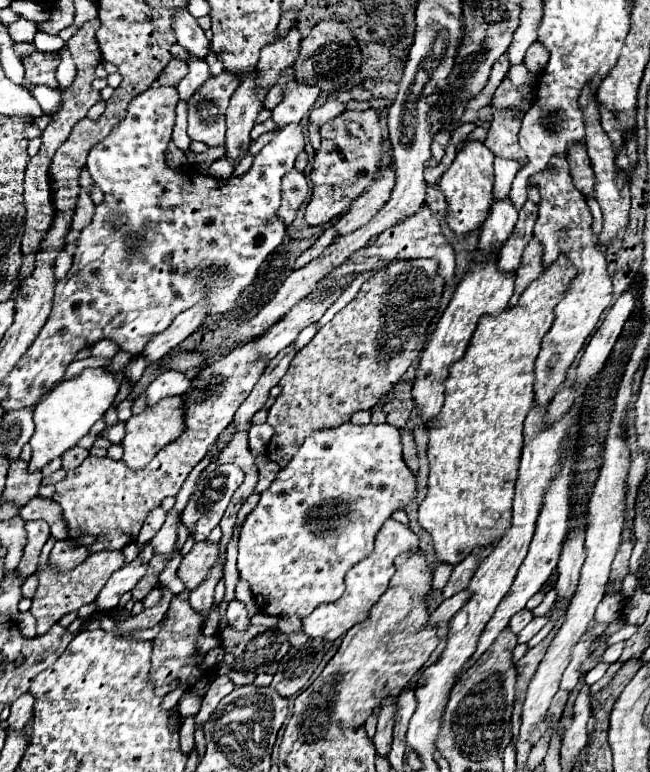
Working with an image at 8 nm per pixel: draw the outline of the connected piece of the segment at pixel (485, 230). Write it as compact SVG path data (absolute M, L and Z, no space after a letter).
M510 196L506 198L494 198L492 206L488 210L488 218L482 224L480 230L480 242L478 248L480 250L498 250L506 236L510 234L510 228L514 228L518 220L518 210L514 208Z

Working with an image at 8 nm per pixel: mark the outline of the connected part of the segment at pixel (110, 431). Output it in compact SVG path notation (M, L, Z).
M116 422L114 426L106 426L106 428L102 430L102 436L108 438L110 442L114 442L114 444L122 442L122 436L124 436L124 422Z

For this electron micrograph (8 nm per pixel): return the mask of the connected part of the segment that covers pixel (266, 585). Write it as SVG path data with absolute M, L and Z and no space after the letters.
M346 422L340 428L328 428L328 430L318 430L312 436L308 436L304 440L304 444L300 446L300 450L294 454L294 458L280 468L280 472L276 474L276 480L270 484L268 490L262 492L258 506L246 516L242 528L240 528L240 546L238 546L238 572L240 578L246 580L250 584L250 590L254 594L256 606L260 612L268 614L268 616L308 616L318 604L324 602L334 602L342 596L344 592L344 576L346 572L358 564L362 558L366 558L372 548L374 548L374 538L380 530L380 526L396 512L396 510L404 510L408 504L412 504L416 498L416 478L414 474L408 470L404 458L402 458L402 444L400 444L400 430L390 426L390 424L352 424Z

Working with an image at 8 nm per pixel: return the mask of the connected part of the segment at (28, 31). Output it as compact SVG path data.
M18 18L16 22L8 24L8 34L12 40L20 42L20 40L26 40L26 42L32 42L34 40L34 34L36 34L36 28L32 26L30 20L24 20L24 18Z

